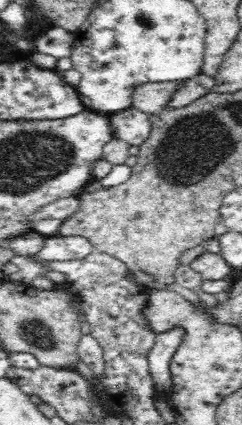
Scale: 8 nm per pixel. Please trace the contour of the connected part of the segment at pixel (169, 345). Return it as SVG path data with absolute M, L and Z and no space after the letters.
M171 329L156 336L155 345L148 355L148 366L156 390L163 400L171 394L170 361L183 341L183 329Z

